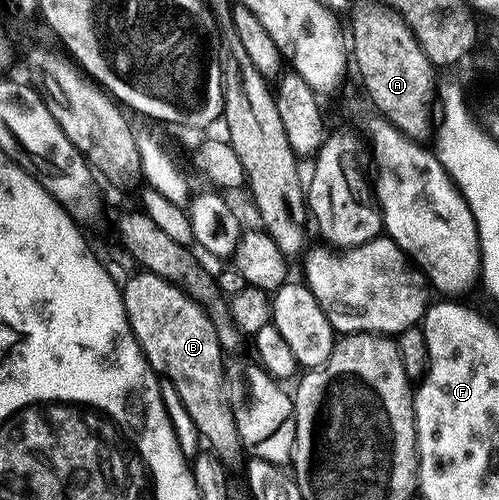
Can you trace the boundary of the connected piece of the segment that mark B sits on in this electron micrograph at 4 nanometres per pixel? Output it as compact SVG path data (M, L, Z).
M140 270L137 276L129 278L128 285L123 285L124 309L153 372L174 382L174 390L178 390L207 447L231 462L242 456L242 445L238 426L234 426L232 406L226 399L226 356L220 335L216 333L213 317L208 317L207 310L178 285L156 272Z

